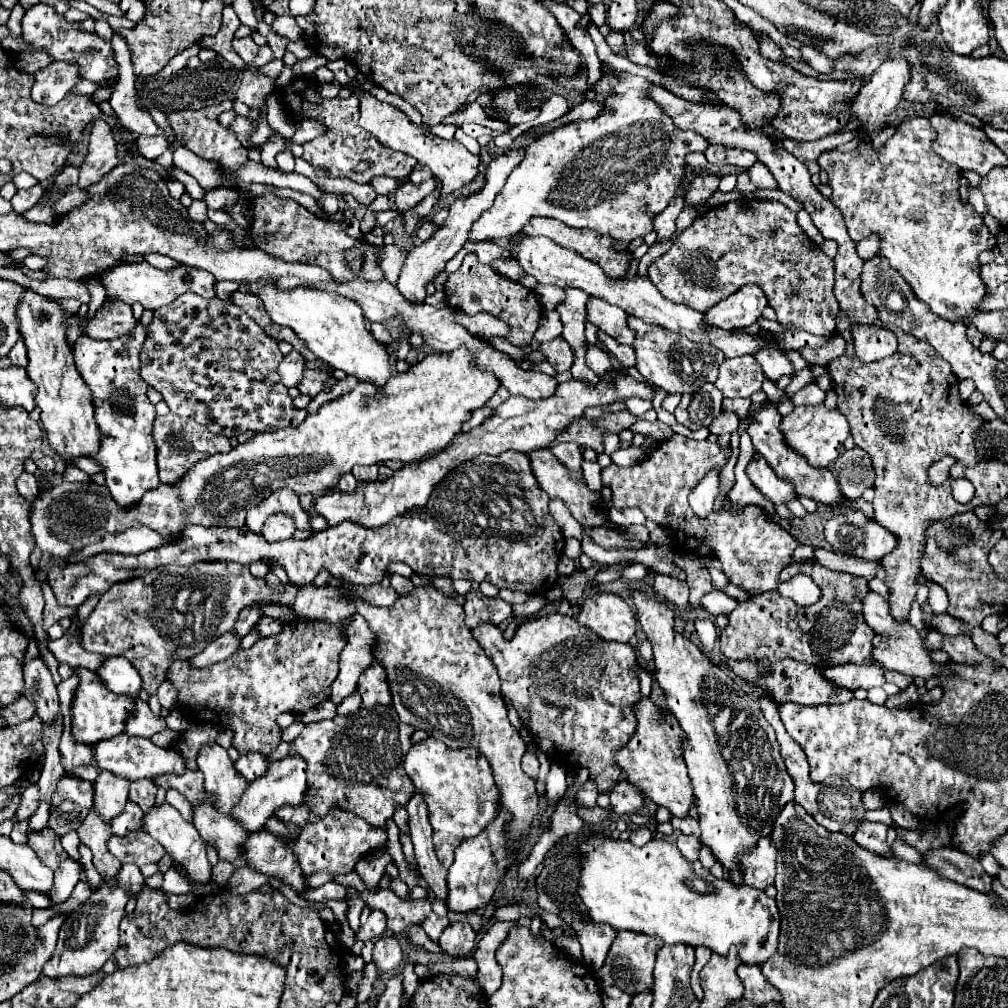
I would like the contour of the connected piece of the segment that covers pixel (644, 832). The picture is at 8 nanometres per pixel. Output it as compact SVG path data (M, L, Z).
M639 828L639 830L633 830L631 832L631 836L629 836L629 840L631 840L631 844L635 844L635 846L643 846L643 844L647 844L649 840L653 840L653 830L647 830L647 828Z

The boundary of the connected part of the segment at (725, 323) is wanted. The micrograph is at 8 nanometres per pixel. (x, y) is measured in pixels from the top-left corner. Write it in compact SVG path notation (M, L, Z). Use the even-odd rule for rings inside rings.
M745 284L741 290L707 310L705 318L707 324L721 326L723 330L741 328L753 324L761 316L765 306L767 296L763 294L763 290L757 284Z

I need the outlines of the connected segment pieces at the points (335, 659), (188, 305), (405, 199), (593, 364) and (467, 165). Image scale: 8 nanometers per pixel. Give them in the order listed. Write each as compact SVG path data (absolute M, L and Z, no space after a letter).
M297 620L297 624L287 622L279 634L259 638L251 648L243 648L239 654L207 668L197 668L189 660L175 660L167 668L167 680L175 686L177 704L187 710L187 716L233 730L233 748L239 750L239 754L271 754L281 742L281 726L277 724L279 714L307 712L331 696L331 684L339 674L339 650L343 650L343 634L339 634L339 624Z
M185 292L169 306L155 310L155 318L149 324L147 340L141 350L143 378L149 386L163 394L163 400L173 414L193 418L219 436L237 436L245 430L263 432L273 426L299 426L307 418L307 410L297 410L287 394L287 386L281 384L277 374L283 354L279 342L269 338L247 314L229 300L203 298L199 294Z
M429 180L429 182L423 182L423 184L405 182L403 186L397 188L397 204L403 210L409 210L415 204L419 204L427 194L431 194L433 190L435 190L435 180Z
M589 346L587 350L587 366L597 374L603 376L603 372L611 370L611 362L607 352L603 352L599 346Z
M345 86L351 94L355 94L359 98L359 108L361 108L361 118L359 118L359 126L365 128L367 132L371 132L375 138L379 138L379 142L387 148L399 150L407 156L413 156L417 162L425 164L431 168L431 172L441 180L443 188L441 194L451 194L457 188L461 188L463 184L471 182L477 174L479 168L479 156L471 154L461 142L457 140L443 140L439 136L435 136L431 130L423 130L421 126L415 126L405 112L401 112L399 108L377 100L373 94L361 90L359 86Z

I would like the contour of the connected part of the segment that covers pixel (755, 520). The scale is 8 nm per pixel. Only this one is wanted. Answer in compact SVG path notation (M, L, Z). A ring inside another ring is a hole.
M673 434L669 440L659 442L651 452L647 452L641 462L637 462L637 464L633 464L629 468L619 468L617 464L611 464L611 466L603 468L601 470L601 478L603 478L603 484L609 486L611 492L613 492L613 498L611 498L613 506L617 506L617 508L639 508L647 516L647 520L651 520L657 526L663 526L665 530L669 530L673 534L675 546L681 548L681 550L695 552L699 546L707 546L711 550L713 558L717 558L721 562L725 576L733 584L749 590L753 596L761 594L761 592L777 590L777 586L781 584L779 574L793 560L793 552L799 546L799 540L795 536L785 532L779 524L769 522L765 512L759 506L749 504L749 506L745 506L745 508L741 508L737 512L731 512L729 496L723 498L723 510L721 512L711 512L707 518L699 518L689 508L689 502L687 502L689 492L701 482L701 478L709 470L713 470L713 468L723 470L723 466L729 462L729 458L731 458L731 446L721 448L721 446L705 442L705 440L699 442L699 440L681 436L681 434Z

